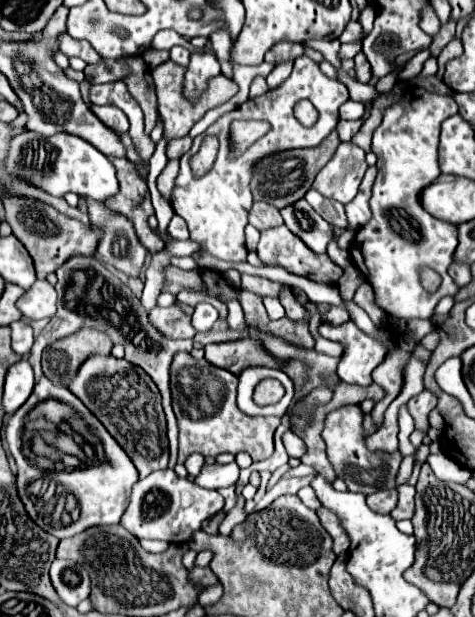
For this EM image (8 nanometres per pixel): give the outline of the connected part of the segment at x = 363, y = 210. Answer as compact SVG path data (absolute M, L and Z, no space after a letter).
M369 167L363 181L361 181L361 187L359 187L359 193L357 197L345 205L345 213L347 213L347 219L349 219L349 225L353 229L359 229L363 227L369 219L371 219L371 211L369 211L369 197L371 197L371 185L375 181L375 175L377 175L377 167Z

